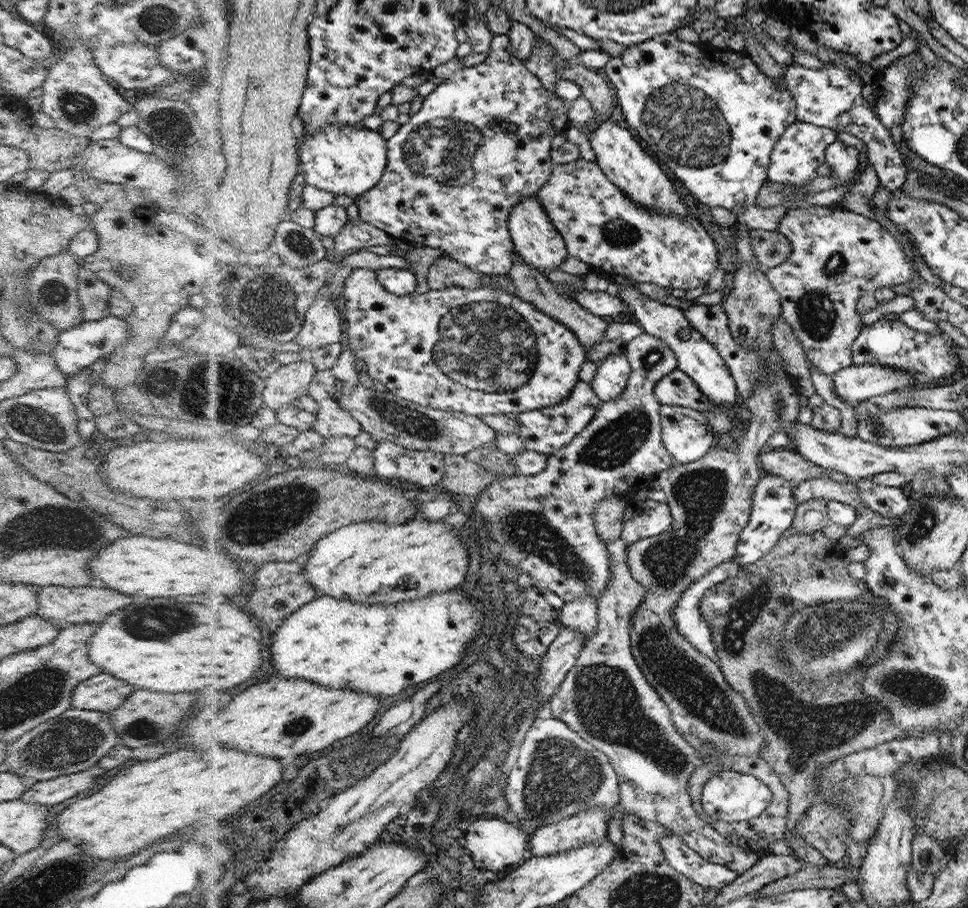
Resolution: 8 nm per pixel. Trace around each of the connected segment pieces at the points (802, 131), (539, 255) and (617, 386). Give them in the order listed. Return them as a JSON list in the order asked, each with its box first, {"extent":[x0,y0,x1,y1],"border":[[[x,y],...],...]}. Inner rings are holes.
[{"extent":[767,120,836,187],"border":[[[800,120],[794,121],[776,143],[775,150],[771,154],[771,166],[767,180],[784,183],[784,185],[790,182],[790,187],[802,187],[810,183],[817,178],[816,169],[825,163],[827,148],[834,140],[836,140],[836,132],[831,127],[820,128],[815,124]]]},{"extent":[508,195,570,275],"border":[[[537,195],[528,197],[520,201],[516,207],[512,207],[508,226],[511,239],[514,240],[514,253],[518,253],[526,264],[537,268],[544,275],[548,268],[558,268],[570,254],[567,251],[566,240],[559,234],[550,216],[544,211],[543,202]]]},{"extent":[591,351,631,402],"border":[[[624,351],[620,355],[608,355],[597,362],[597,373],[591,385],[603,402],[622,396],[631,376],[631,363]]]}]

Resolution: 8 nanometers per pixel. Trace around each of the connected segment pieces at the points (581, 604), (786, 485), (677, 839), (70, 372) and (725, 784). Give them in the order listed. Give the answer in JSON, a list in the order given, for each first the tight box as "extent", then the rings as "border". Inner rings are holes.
[{"extent":[557,596,599,641],"border":[[[595,596],[579,598],[565,603],[557,618],[562,628],[569,627],[575,632],[583,632],[588,641],[597,632],[599,626],[598,600]]]},{"extent":[733,473,798,564],"border":[[[766,473],[759,479],[751,500],[751,518],[739,536],[733,559],[738,564],[752,564],[772,550],[784,532],[790,530],[798,504],[792,496],[795,485],[777,474]]]},{"extent":[660,834,739,891],"border":[[[677,834],[665,836],[660,840],[663,853],[676,870],[700,883],[706,890],[717,888],[718,891],[729,885],[739,874],[729,866],[704,860],[684,839]]]},{"extent":[52,316,130,378],"border":[[[116,316],[94,321],[83,321],[74,329],[70,328],[59,333],[59,339],[53,348],[52,357],[55,358],[61,373],[67,378],[75,376],[87,366],[92,366],[98,358],[110,356],[118,346],[124,344],[130,336],[127,322]]]},{"extent":[703,769,773,822],"border":[[[723,769],[710,776],[710,779],[703,786],[703,809],[708,816],[715,820],[723,820],[724,822],[750,820],[750,818],[762,814],[770,804],[773,797],[770,790],[771,788],[763,780],[757,779],[753,775]]]}]

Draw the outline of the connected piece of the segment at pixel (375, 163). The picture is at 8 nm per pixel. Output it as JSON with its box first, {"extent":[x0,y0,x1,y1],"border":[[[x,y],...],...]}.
{"extent":[300,124,389,200],"border":[[[331,124],[315,134],[303,133],[300,129],[301,170],[307,185],[328,190],[336,195],[347,195],[354,200],[375,190],[387,174],[389,144],[380,131],[362,125]]]}

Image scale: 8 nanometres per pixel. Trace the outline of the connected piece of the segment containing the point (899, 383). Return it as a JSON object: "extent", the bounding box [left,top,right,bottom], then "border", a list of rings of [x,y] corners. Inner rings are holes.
{"extent":[831,363,915,406],"border":[[[871,363],[853,364],[831,377],[835,395],[853,406],[872,396],[904,389],[915,381],[907,370]]]}

